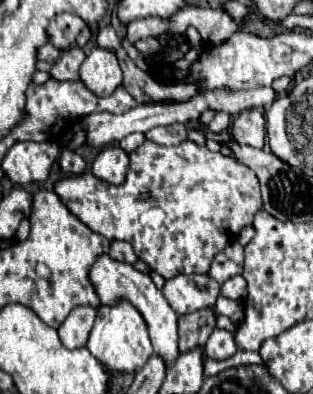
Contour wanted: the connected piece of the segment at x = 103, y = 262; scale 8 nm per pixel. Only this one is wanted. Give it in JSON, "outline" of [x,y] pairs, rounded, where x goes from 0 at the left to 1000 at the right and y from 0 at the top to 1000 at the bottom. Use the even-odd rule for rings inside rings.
{"outline":[[[319,645],[300,665],[300,675],[288,680],[281,701],[288,701],[288,716],[300,721],[300,736],[319,751],[326,772],[364,772],[383,756],[422,766],[447,787],[447,797],[460,802],[460,812],[473,822],[492,893],[511,898],[530,919],[556,919],[565,911],[575,898],[569,888],[569,827],[562,827],[569,797],[550,787],[550,777],[537,777],[537,761],[498,731],[498,721],[486,716],[486,706],[473,695],[441,690],[409,665],[371,665],[345,645]]]}

